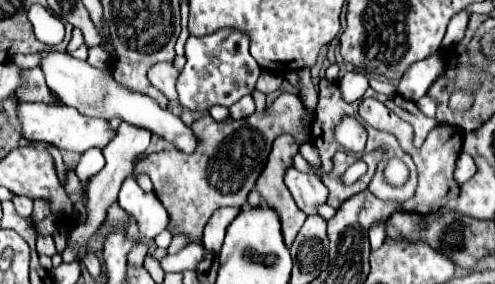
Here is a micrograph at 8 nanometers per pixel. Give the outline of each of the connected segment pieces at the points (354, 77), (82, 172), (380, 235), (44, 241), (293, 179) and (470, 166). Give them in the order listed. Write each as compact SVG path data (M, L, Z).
M349 71L339 81L339 87L341 87L341 95L345 101L359 101L369 87L369 79L361 71Z
M89 149L81 155L79 165L75 167L75 173L79 179L85 181L85 179L93 177L95 173L99 173L103 169L103 165L105 165L105 157L103 157L101 149Z
M379 223L377 227L373 227L369 231L369 243L371 243L371 249L379 249L381 243L385 239L385 229L383 229L383 223Z
M51 235L37 239L37 253L39 255L49 255L49 257L55 255L55 243L53 243Z
M289 167L285 173L285 185L291 191L297 207L307 215L315 215L317 203L325 203L327 187L321 183L319 175L301 173L295 167Z
M461 153L459 159L457 159L457 167L455 167L455 179L457 183L465 183L469 181L473 175L477 173L477 165L473 161L473 157L469 153Z

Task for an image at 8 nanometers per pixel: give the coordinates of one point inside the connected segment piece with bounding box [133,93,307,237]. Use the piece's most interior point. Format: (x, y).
(230, 155)

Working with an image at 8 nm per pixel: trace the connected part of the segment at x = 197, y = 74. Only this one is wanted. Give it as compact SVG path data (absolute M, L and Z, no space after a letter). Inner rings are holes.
M221 29L213 35L189 37L185 45L187 63L177 79L179 103L191 111L209 111L213 105L231 107L241 97L253 93L261 67L249 53L249 39L239 31Z

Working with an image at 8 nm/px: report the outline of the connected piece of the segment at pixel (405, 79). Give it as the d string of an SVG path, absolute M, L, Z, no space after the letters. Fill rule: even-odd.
M437 51L433 55L429 55L423 61L413 63L413 67L409 67L409 71L405 71L405 75L401 77L401 83L397 87L399 95L405 95L405 99L413 99L415 103L427 95L429 87L435 83L435 79L445 73L447 69L447 59L443 51Z

